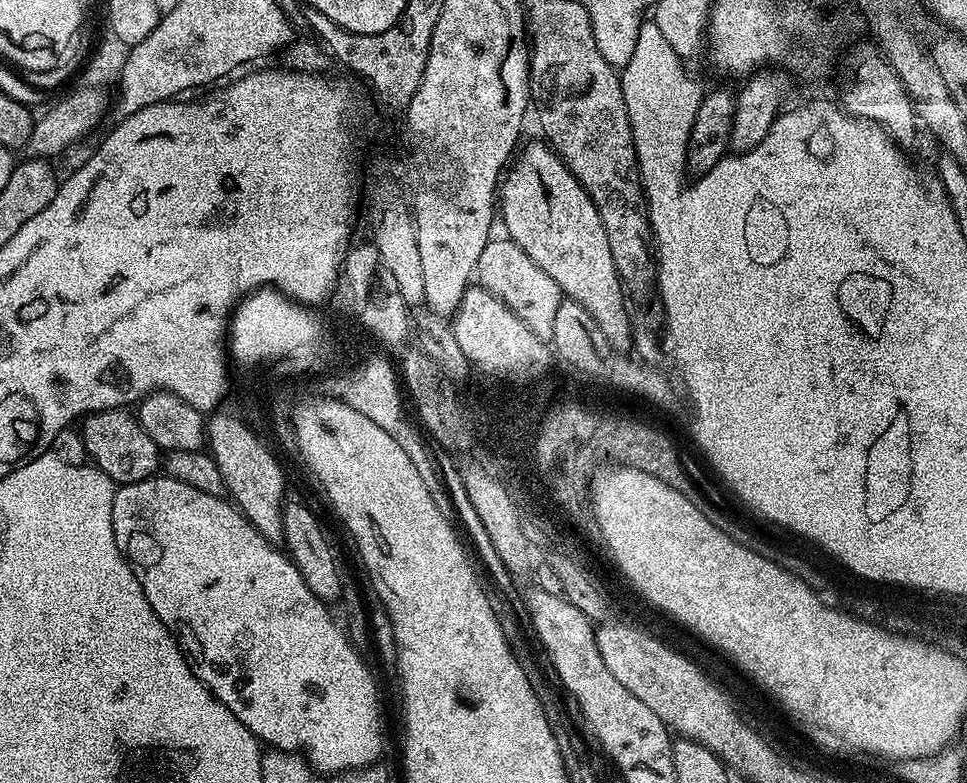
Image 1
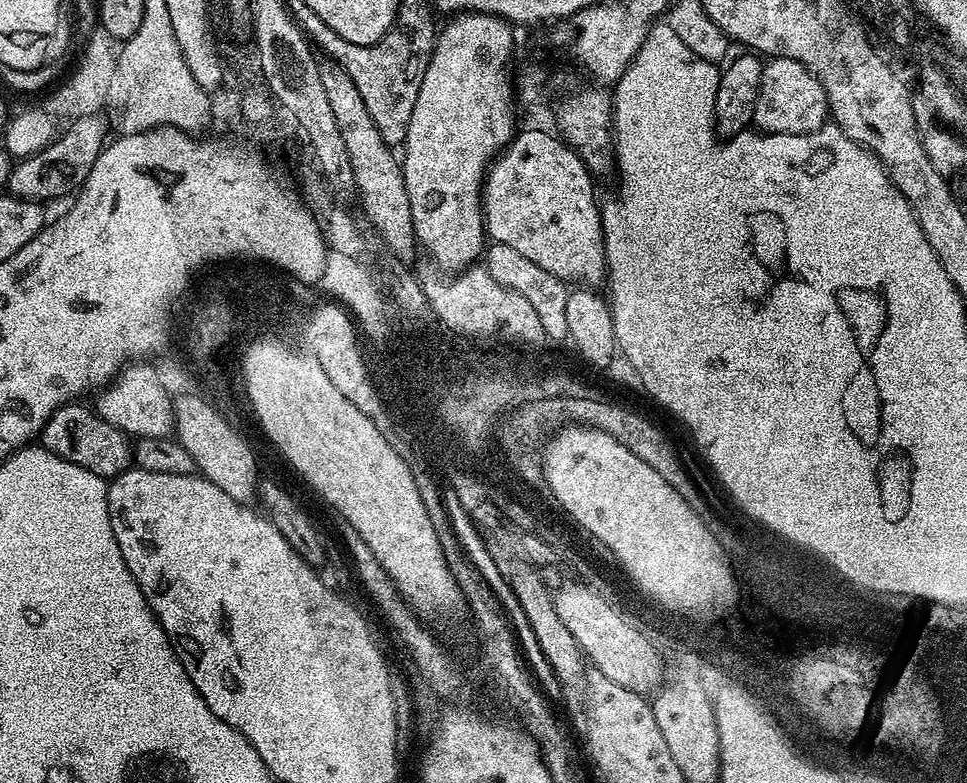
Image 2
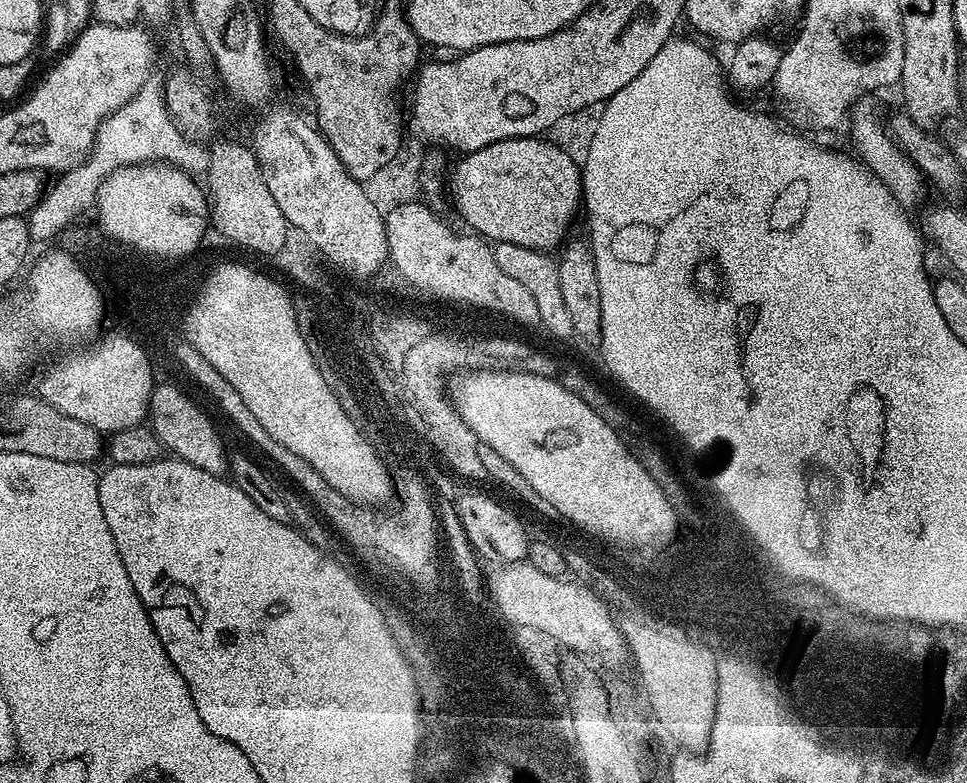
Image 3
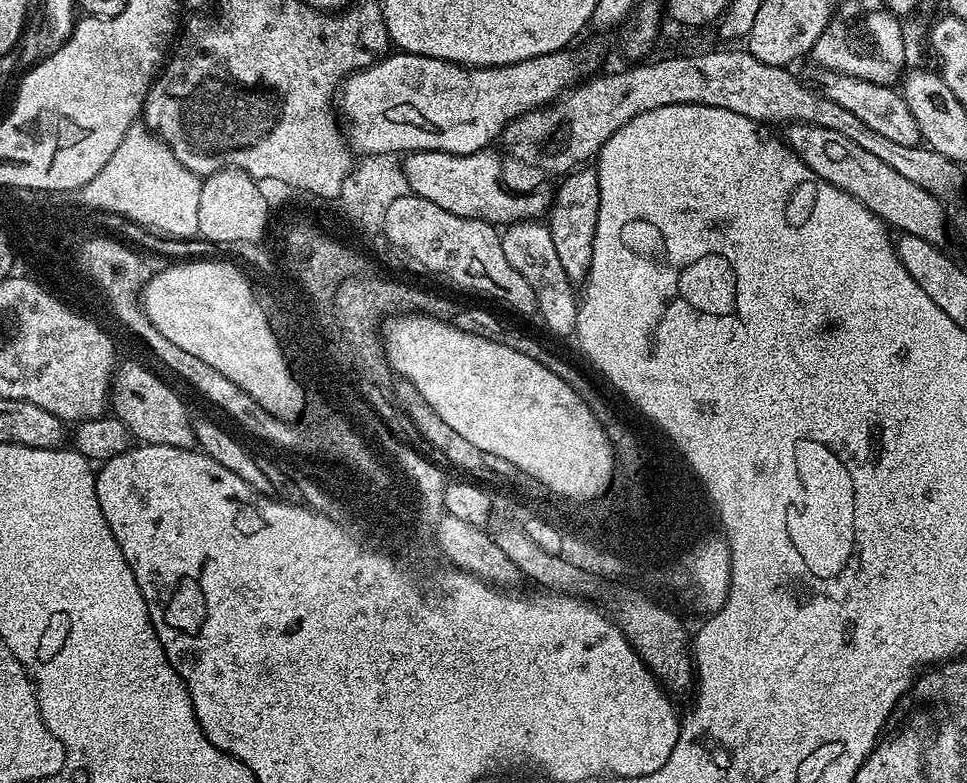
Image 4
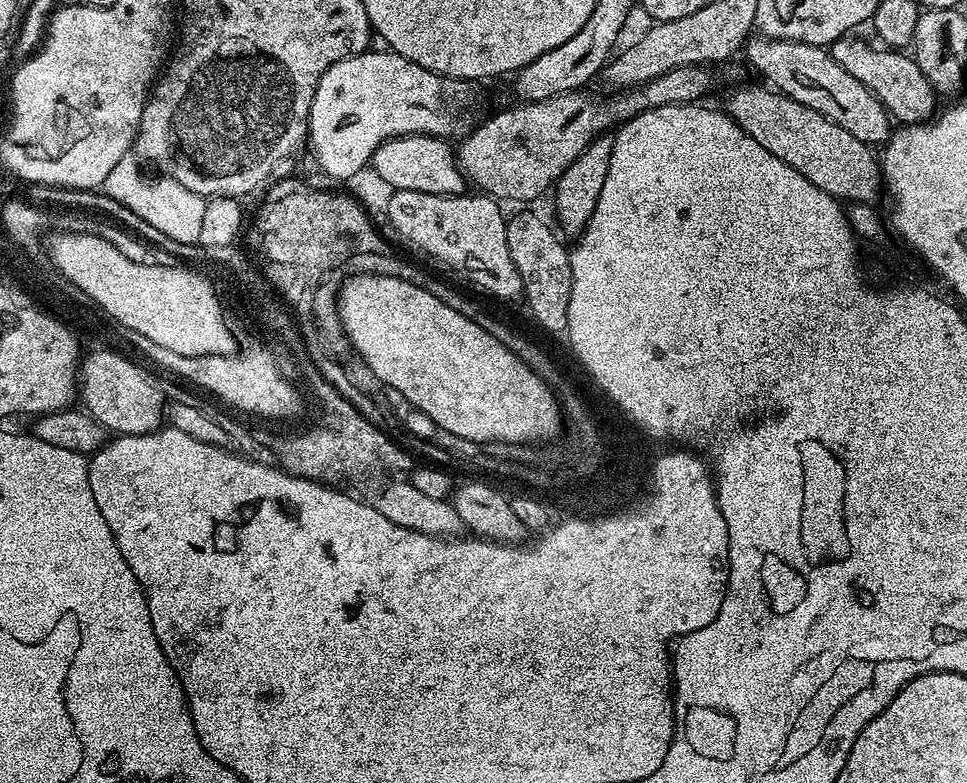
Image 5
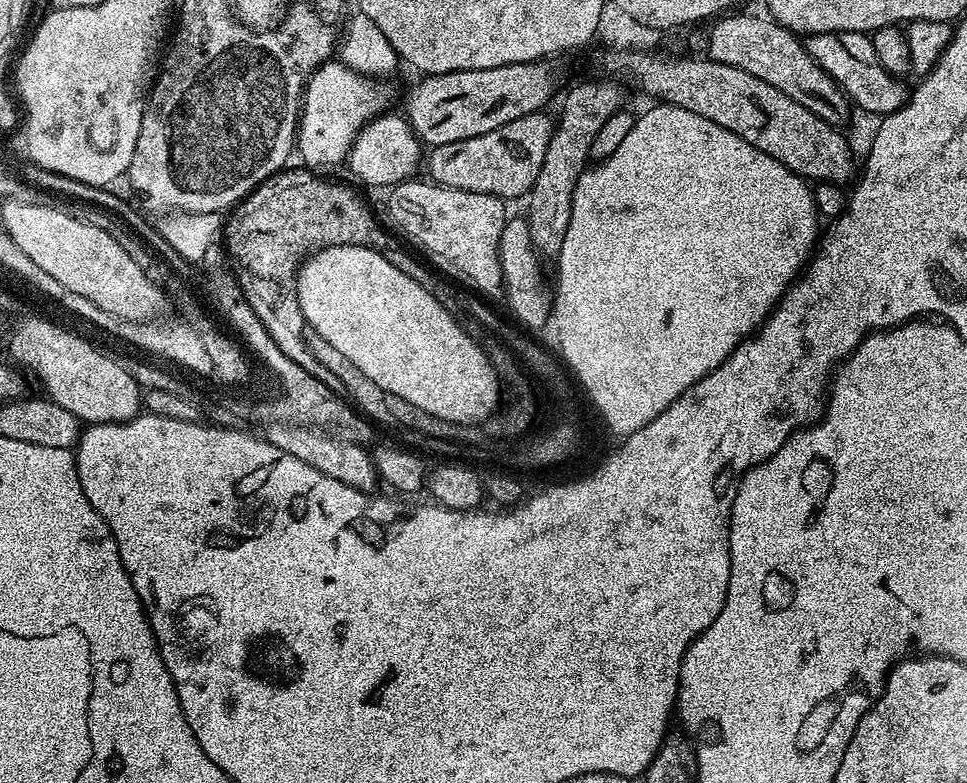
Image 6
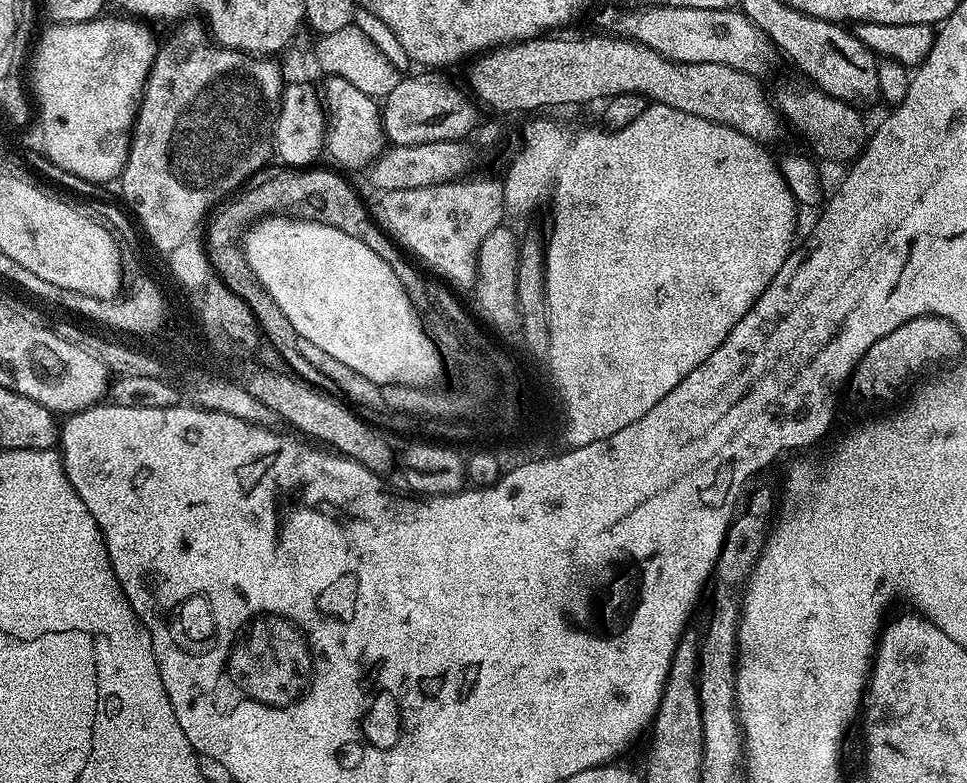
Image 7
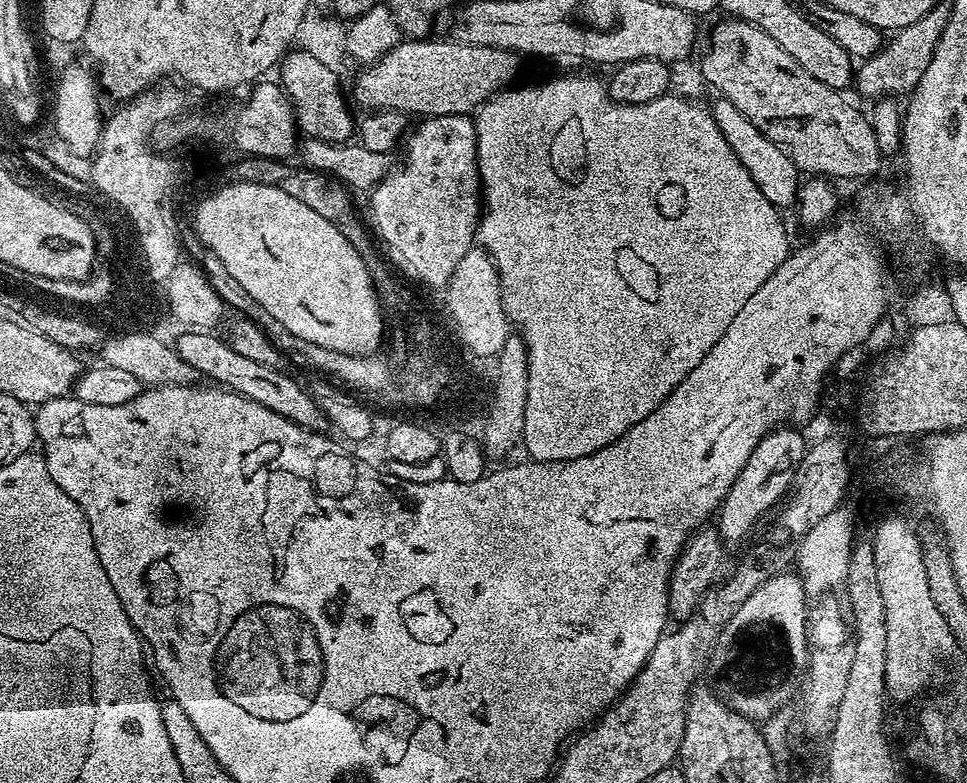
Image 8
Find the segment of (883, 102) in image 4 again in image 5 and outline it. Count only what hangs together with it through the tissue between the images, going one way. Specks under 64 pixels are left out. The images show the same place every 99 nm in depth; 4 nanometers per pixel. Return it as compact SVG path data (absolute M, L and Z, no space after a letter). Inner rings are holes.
M753 35L745 43L742 56L760 76L765 76L767 83L784 96L802 102L810 110L818 110L830 122L842 126L842 130L850 130L854 138L858 138L869 146L883 146L894 131L894 121L888 111L878 102L878 98L854 74L842 70L838 62L834 62L831 51L827 47L793 40L771 40L768 36Z

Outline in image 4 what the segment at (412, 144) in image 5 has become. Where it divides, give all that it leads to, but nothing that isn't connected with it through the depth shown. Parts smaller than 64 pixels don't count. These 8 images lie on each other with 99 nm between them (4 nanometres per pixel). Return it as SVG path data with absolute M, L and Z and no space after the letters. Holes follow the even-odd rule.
M485 150L474 154L407 153L402 161L408 189L411 195L427 198L434 202L434 206L450 210L450 214L484 220L487 224L507 226L517 224L520 220L543 217L550 208L549 193L547 196L544 192L528 192L525 196L519 196L518 193L511 192L500 177L501 153L492 151Z

